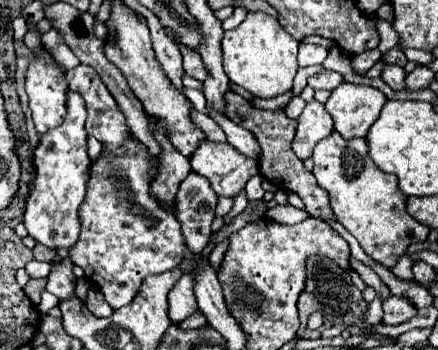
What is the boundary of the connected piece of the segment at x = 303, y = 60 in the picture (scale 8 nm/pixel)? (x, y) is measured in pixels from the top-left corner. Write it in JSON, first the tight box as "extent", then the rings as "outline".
{"extent":[298,44,328,66],"outline":[[[300,44],[300,52],[298,52],[298,64],[300,66],[314,66],[314,64],[322,64],[328,56],[328,48],[320,46],[320,44]]]}

